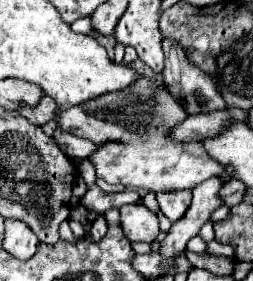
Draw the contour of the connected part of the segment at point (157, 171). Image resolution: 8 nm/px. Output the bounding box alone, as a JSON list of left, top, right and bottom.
[56,78,228,192]

